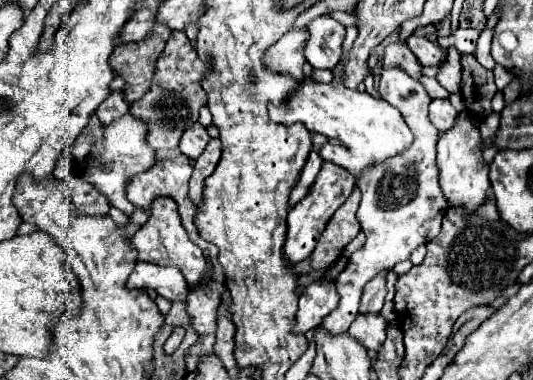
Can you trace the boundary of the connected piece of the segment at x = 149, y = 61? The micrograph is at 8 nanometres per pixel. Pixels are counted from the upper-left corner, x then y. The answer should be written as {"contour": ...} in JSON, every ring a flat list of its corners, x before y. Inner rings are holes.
{"contour":[[156,24,150,34,136,44,118,44,112,52,112,70,126,80,122,94,126,102,134,102,150,88,150,80,156,70,156,58,164,50,164,44,172,30]]}

